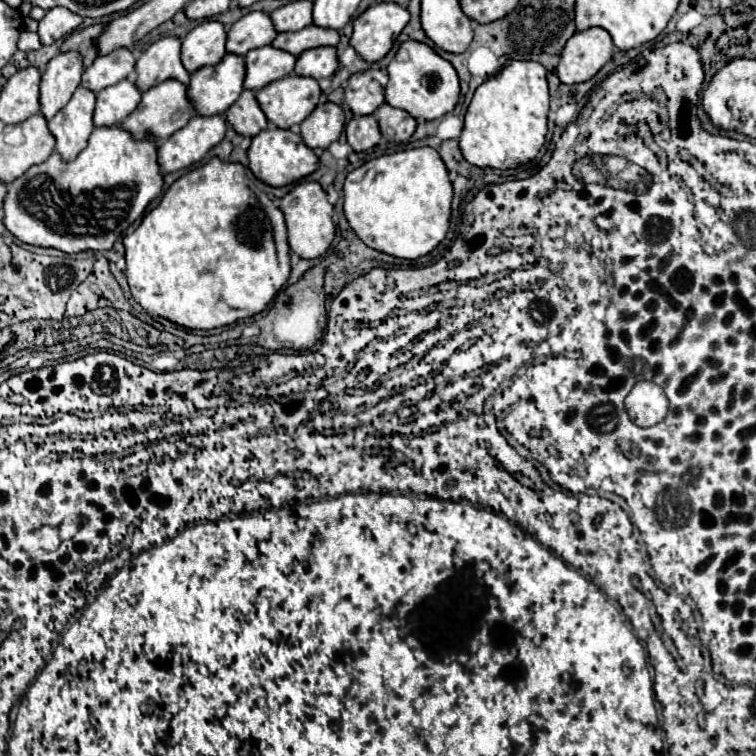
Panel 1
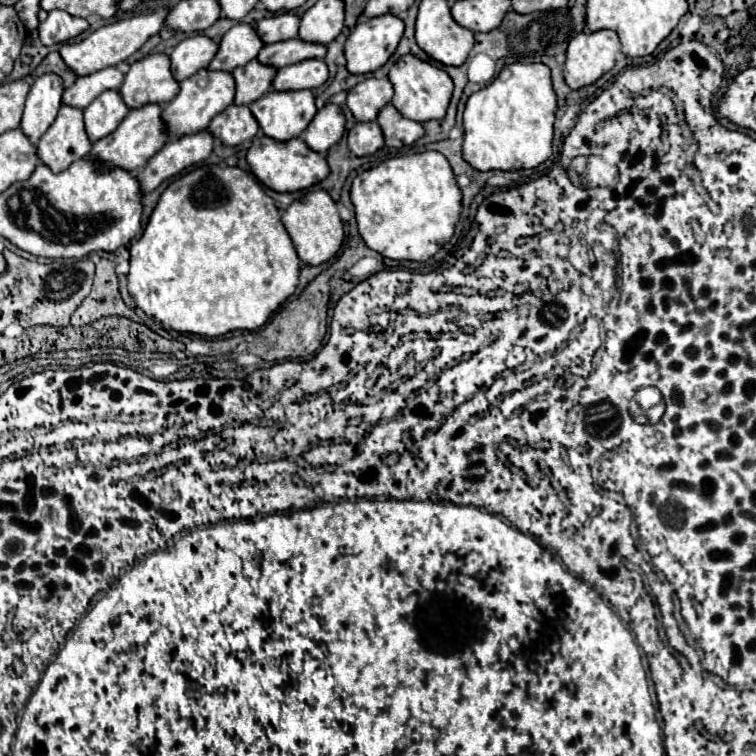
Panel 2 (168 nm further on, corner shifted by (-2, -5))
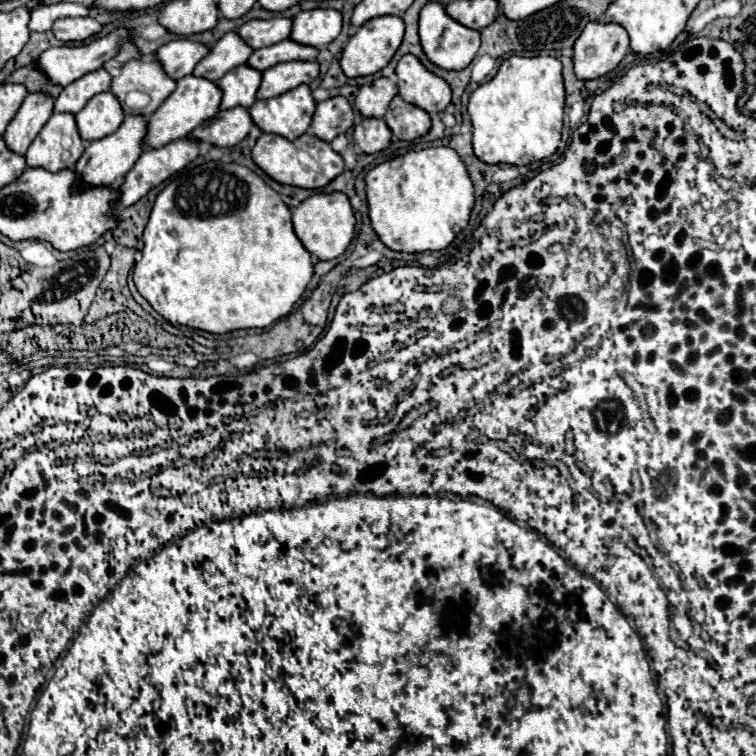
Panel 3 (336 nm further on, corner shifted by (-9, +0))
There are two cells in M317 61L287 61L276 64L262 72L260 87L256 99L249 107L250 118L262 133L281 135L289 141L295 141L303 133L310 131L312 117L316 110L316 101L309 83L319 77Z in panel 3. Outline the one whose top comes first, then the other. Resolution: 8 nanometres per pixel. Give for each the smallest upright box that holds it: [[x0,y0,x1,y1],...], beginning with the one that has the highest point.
[[257,61,319,100],[249,84,316,141]]

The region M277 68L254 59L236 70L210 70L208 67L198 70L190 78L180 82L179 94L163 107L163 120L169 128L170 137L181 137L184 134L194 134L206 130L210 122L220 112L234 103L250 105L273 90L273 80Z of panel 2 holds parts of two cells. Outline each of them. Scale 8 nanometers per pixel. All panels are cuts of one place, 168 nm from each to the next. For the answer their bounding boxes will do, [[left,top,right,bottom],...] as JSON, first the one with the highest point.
[[231,59,277,105],[163,67,236,137]]

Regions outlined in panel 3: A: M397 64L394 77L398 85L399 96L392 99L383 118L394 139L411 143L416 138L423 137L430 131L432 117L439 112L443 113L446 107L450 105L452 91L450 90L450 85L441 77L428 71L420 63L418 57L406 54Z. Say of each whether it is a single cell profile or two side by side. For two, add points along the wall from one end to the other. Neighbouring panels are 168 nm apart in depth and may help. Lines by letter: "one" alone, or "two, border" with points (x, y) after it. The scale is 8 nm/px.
A: two, border (398, 96), (401, 96), (407, 102), (419, 106), (431, 117)

